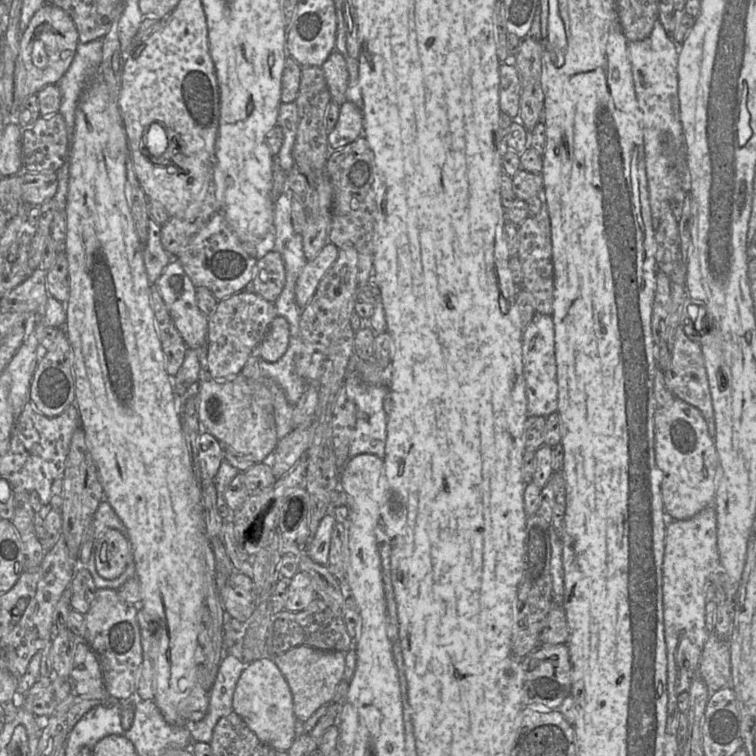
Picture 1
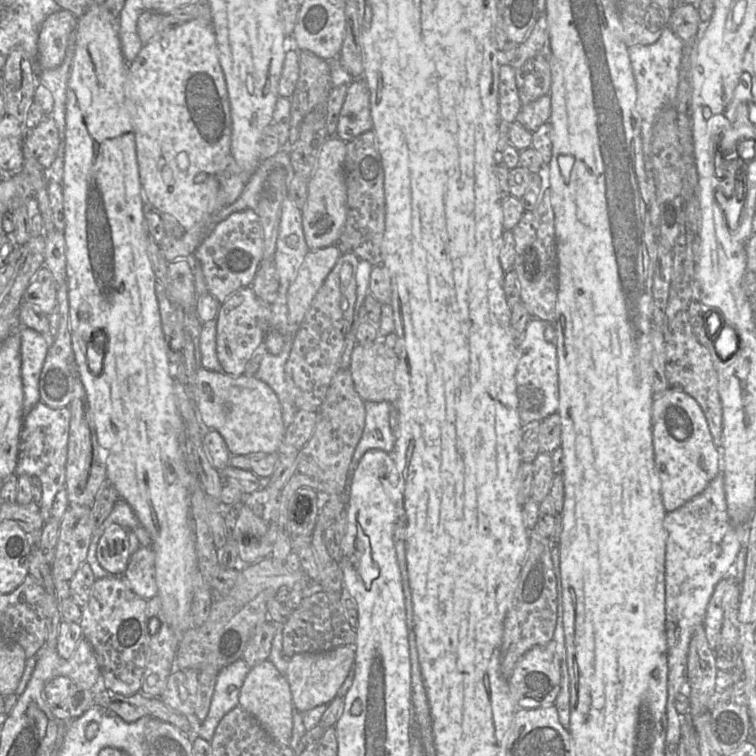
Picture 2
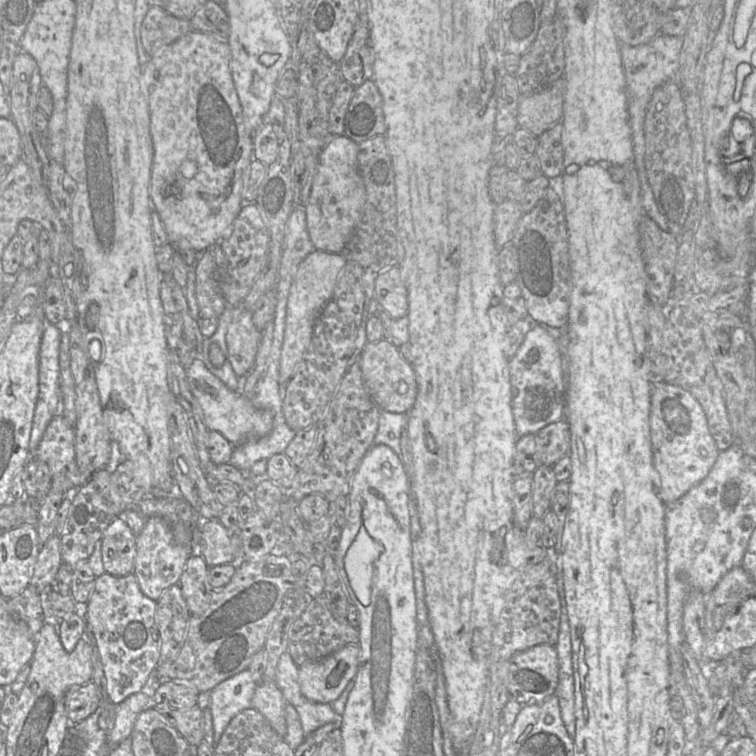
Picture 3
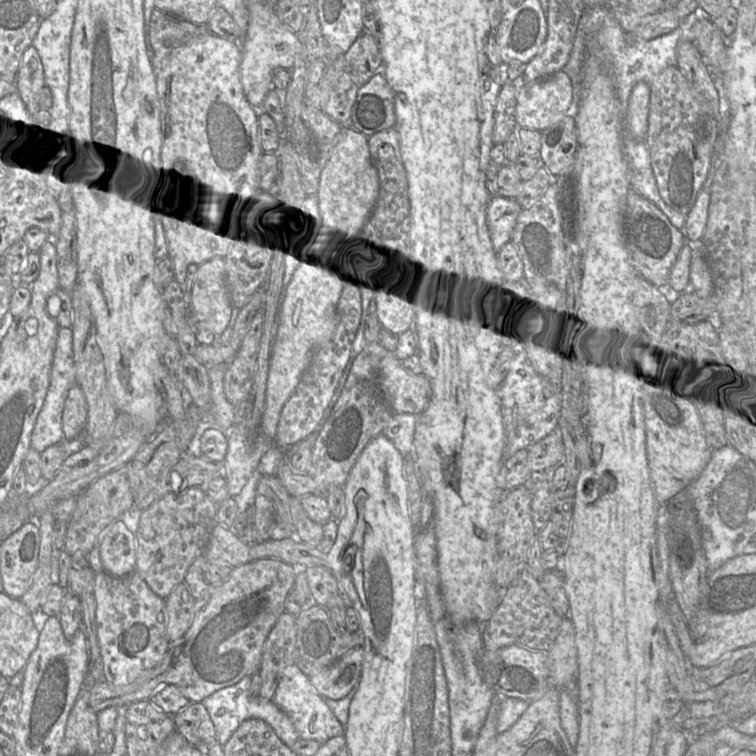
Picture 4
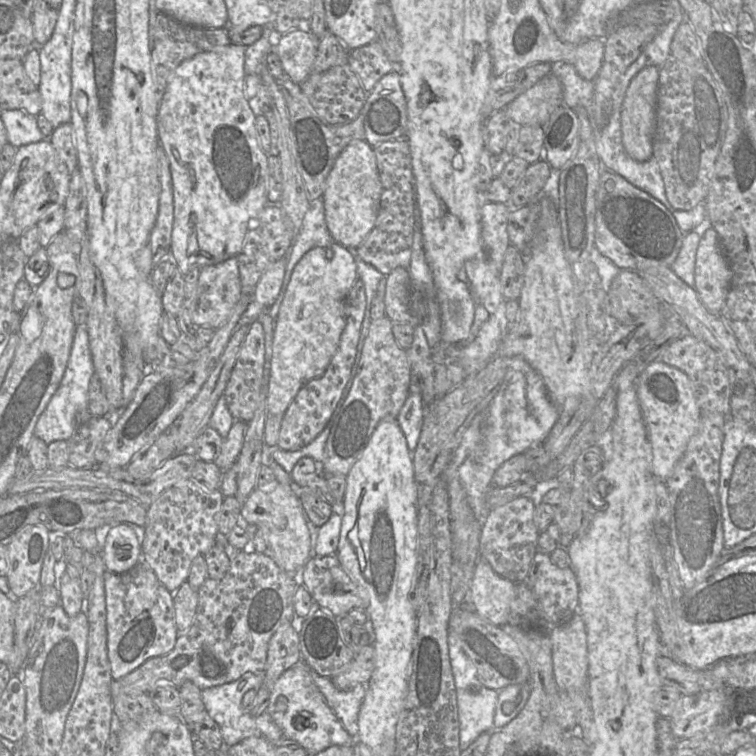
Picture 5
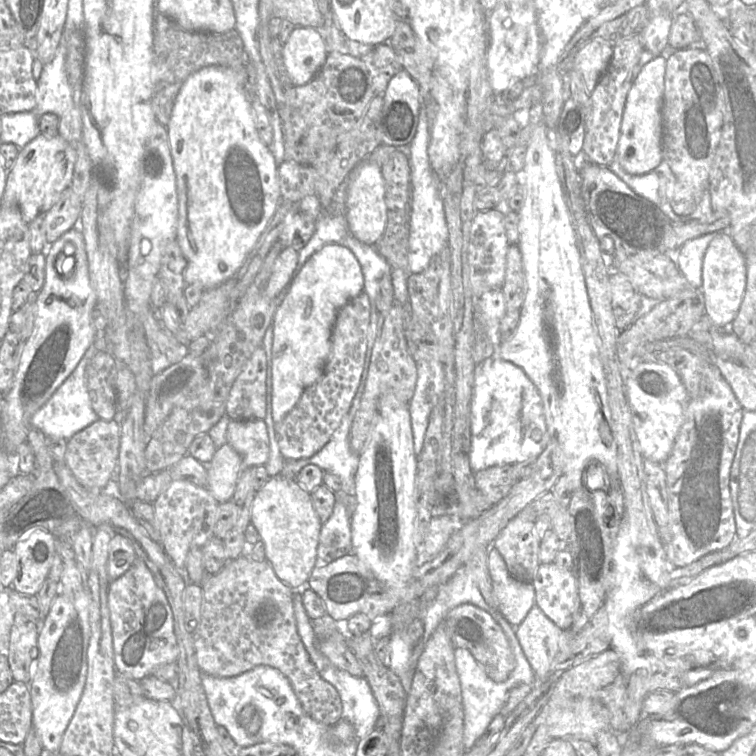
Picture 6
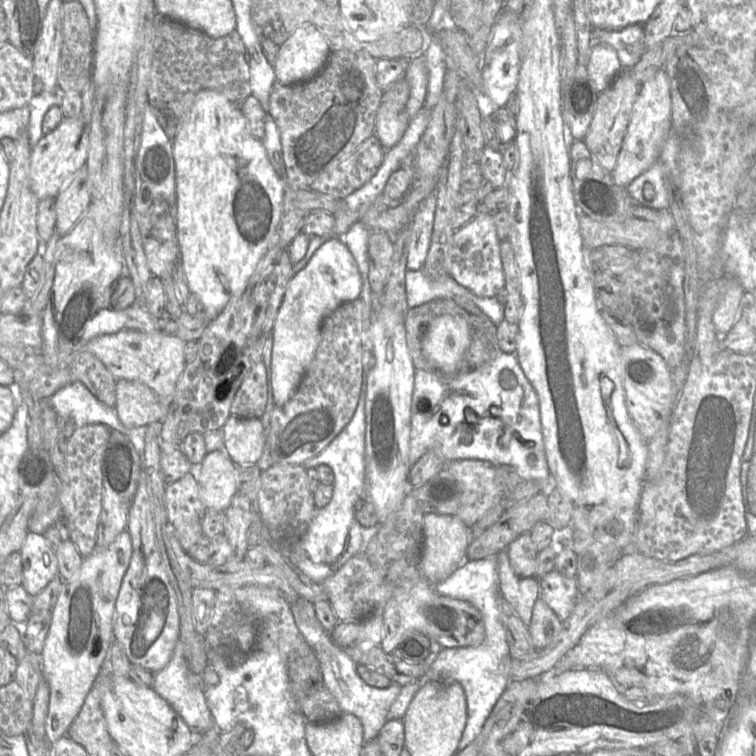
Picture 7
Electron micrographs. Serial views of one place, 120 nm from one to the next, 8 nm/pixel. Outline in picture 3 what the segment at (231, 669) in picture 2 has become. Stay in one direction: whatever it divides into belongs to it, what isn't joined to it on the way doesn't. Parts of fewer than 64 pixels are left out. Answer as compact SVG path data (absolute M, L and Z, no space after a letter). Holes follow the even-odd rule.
M246 669L220 682L207 696L205 703L212 715L215 745L233 717L252 708L246 699L252 698L258 683Z

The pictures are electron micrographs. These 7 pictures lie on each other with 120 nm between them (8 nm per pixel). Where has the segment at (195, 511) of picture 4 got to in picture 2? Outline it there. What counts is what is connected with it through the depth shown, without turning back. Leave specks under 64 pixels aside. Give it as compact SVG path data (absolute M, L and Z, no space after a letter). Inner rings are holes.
M140 546L131 555L128 566L121 576L131 590L145 600L150 600L158 593L155 580L155 553L152 547Z

